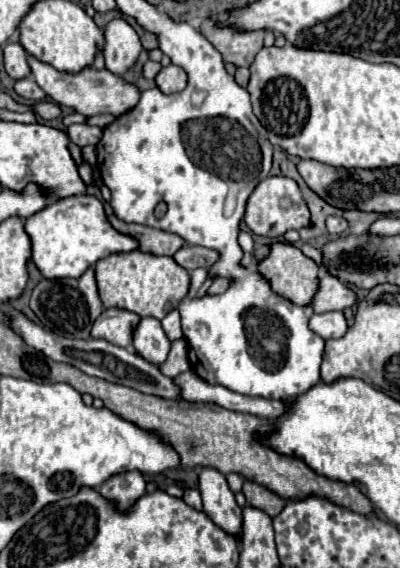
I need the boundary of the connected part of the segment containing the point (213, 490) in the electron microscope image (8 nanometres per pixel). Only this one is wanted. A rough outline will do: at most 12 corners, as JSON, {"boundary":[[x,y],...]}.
{"boundary":[[200,472],[206,516],[234,538],[242,536],[242,510],[226,476]]}

